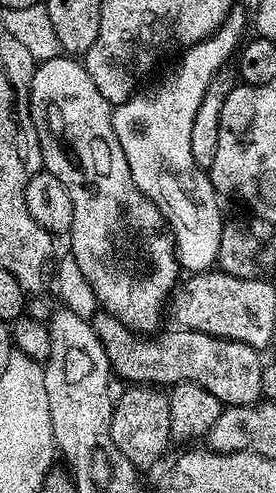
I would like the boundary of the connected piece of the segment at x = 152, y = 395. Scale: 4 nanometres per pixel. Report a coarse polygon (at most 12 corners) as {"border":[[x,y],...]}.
{"border":[[132,383],[112,406],[112,445],[137,470],[173,440],[163,388]]}

